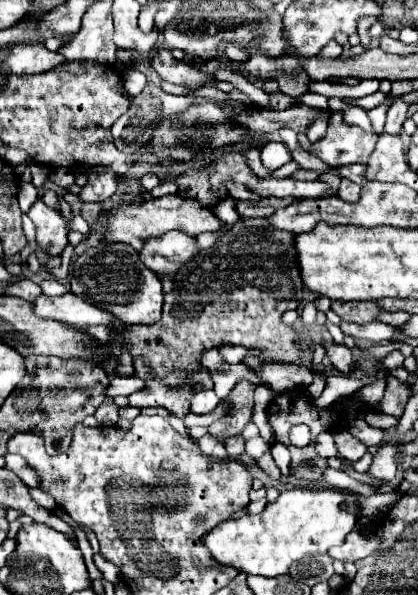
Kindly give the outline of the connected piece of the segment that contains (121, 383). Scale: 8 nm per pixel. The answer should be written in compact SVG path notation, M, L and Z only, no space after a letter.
M112 378L112 386L108 388L108 396L130 396L136 390L144 390L146 382L140 378Z

